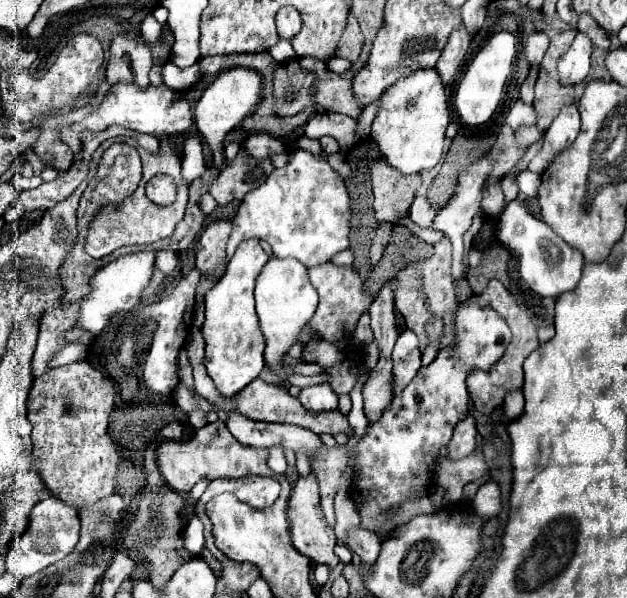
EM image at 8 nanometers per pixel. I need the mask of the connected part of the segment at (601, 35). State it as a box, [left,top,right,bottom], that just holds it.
[577,16,611,50]

